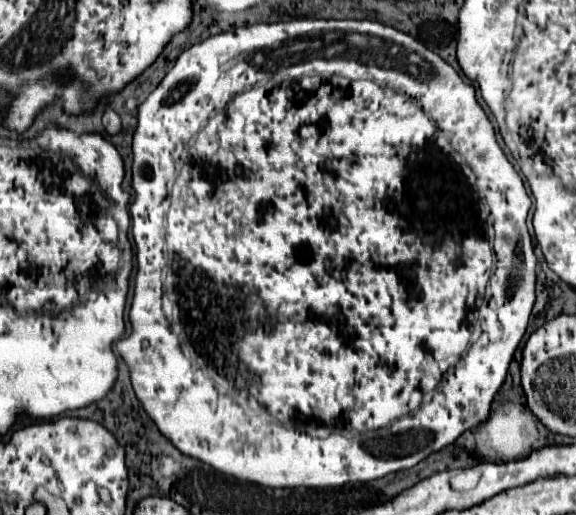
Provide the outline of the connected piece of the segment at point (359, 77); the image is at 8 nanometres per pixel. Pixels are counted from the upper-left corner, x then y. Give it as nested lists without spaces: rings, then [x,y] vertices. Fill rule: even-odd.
[[[290,20],[290,22],[278,22],[278,24],[254,24],[248,28],[236,28],[234,32],[222,32],[216,36],[210,36],[204,42],[198,42],[184,50],[178,60],[174,62],[172,70],[162,78],[158,88],[146,98],[146,102],[140,106],[138,114],[138,128],[134,132],[132,142],[134,152],[134,164],[132,164],[132,186],[134,186],[134,202],[130,206],[130,218],[132,218],[132,234],[136,240],[136,258],[138,258],[138,274],[134,284],[134,300],[130,308],[130,320],[132,320],[132,334],[124,340],[120,338],[116,342],[116,350],[122,354],[130,368],[130,378],[134,392],[138,400],[142,402],[144,410],[152,416],[152,420],[158,424],[158,430],[172,440],[172,444],[192,456],[198,458],[216,470],[230,474],[238,480],[248,480],[254,484],[270,486],[270,488],[334,488],[344,486],[350,482],[368,482],[382,478],[390,472],[406,470],[416,466],[420,460],[430,456],[432,452],[442,450],[444,446],[452,444],[462,432],[470,430],[472,426],[480,424],[488,418],[490,402],[498,388],[502,386],[508,366],[512,362],[514,350],[520,344],[520,338],[526,332],[530,310],[534,306],[536,294],[536,256],[532,250],[530,234],[526,228],[526,216],[530,210],[530,198],[524,190],[524,184],[518,176],[518,172],[512,168],[508,158],[504,156],[502,148],[498,146],[494,138],[492,122],[488,120],[486,112],[476,100],[474,86],[464,82],[460,74],[448,66],[438,54],[430,52],[426,46],[422,46],[412,36],[394,30],[390,26],[384,26],[380,22],[370,20]],[[164,290],[172,292],[172,304],[176,308],[174,318],[170,320],[162,306]],[[474,324],[480,324],[480,336],[470,344]],[[236,348],[238,360],[242,368],[224,368],[224,350]]]

